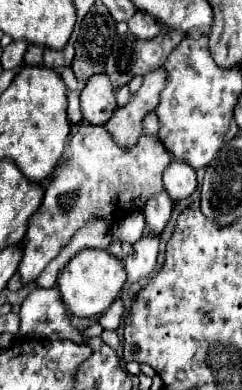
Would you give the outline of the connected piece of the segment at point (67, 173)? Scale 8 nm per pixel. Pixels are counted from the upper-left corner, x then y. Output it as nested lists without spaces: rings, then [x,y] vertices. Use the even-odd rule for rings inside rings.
[[[88,123],[76,127],[74,135],[70,137],[70,157],[62,163],[56,179],[46,187],[42,205],[30,217],[24,257],[18,267],[22,285],[36,281],[44,267],[68,245],[72,235],[94,219],[94,213],[102,215],[104,209],[110,209],[112,197],[116,199],[118,215],[122,211],[140,211],[152,193],[164,189],[162,173],[168,163],[170,153],[156,137],[142,135],[132,151],[124,151],[112,143],[112,137],[108,137],[104,127]],[[92,141],[96,141],[96,147],[90,145]]]

